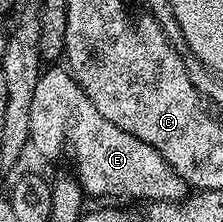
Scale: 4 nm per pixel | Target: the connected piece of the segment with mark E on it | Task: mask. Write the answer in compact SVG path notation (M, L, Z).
M64 66L43 69L34 89L30 107L31 147L56 156L68 151L72 155L74 175L92 196L133 196L136 202L182 200L189 195L190 185L146 142L134 138L122 126L114 126L110 118L102 118L90 102L88 95L72 79Z

